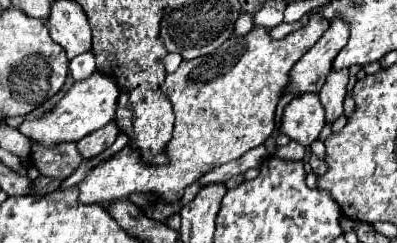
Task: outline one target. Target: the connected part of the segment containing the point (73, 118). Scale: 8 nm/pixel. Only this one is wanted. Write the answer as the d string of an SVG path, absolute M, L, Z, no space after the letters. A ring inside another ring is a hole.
M96 70L90 78L86 78L82 82L74 82L74 86L56 104L52 114L48 114L46 118L38 118L38 120L24 120L18 126L18 130L24 136L28 136L44 146L54 146L60 142L78 142L86 134L92 134L94 130L98 130L114 120L118 96L120 96L120 90L118 90L118 82L114 82L114 74Z

